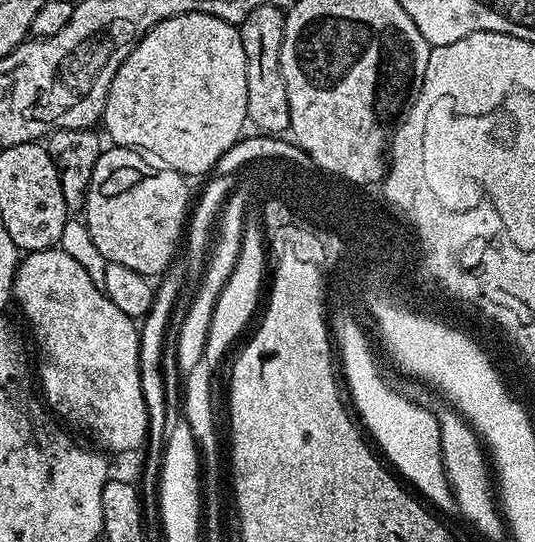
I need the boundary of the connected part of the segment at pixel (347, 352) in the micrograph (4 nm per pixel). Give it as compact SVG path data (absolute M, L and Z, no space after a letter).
M340 311L337 313L336 324L333 322L330 327L330 335L334 340L335 350L338 352L339 366L340 363L344 366L342 379L343 382L344 379L348 382L348 391L352 394L353 404L351 403L351 406L354 408L354 411L354 406L356 406L357 412L355 411L355 414L358 416L358 419L358 414L360 414L361 420L359 419L359 422L362 424L363 430L370 436L370 439L370 434L372 434L373 440L371 439L371 442L379 448L382 455L382 450L384 450L385 456L383 455L383 458L433 508L441 507L444 511L455 512L457 505L452 488L448 486L448 481L444 477L443 464L439 461L440 430L438 429L438 421L435 414L431 410L427 411L426 408L419 407L414 400L407 399L404 395L399 395L380 376L380 371L376 368L376 359L372 356L372 347L368 344L368 339L364 336L364 331L360 328L359 321L350 312Z

